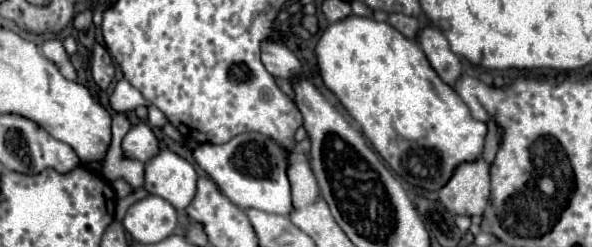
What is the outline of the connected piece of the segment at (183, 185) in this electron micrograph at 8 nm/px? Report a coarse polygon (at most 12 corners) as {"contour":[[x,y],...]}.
{"contour":[[169,149],[145,163],[145,189],[177,211],[191,205],[197,171]]}

